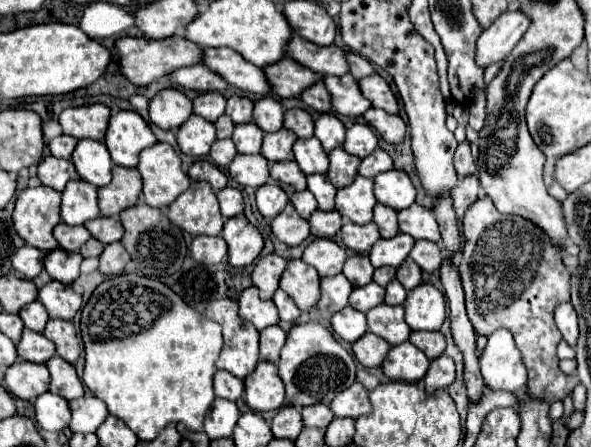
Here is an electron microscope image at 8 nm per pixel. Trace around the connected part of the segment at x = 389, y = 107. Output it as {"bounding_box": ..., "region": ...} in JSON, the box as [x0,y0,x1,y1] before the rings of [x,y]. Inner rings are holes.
{"bounding_box":[358,74,398,114],"region":[[[370,74],[366,78],[360,78],[358,86],[360,86],[360,92],[372,102],[374,108],[382,108],[390,114],[398,114],[396,96],[392,94],[388,82],[380,74]]]}

